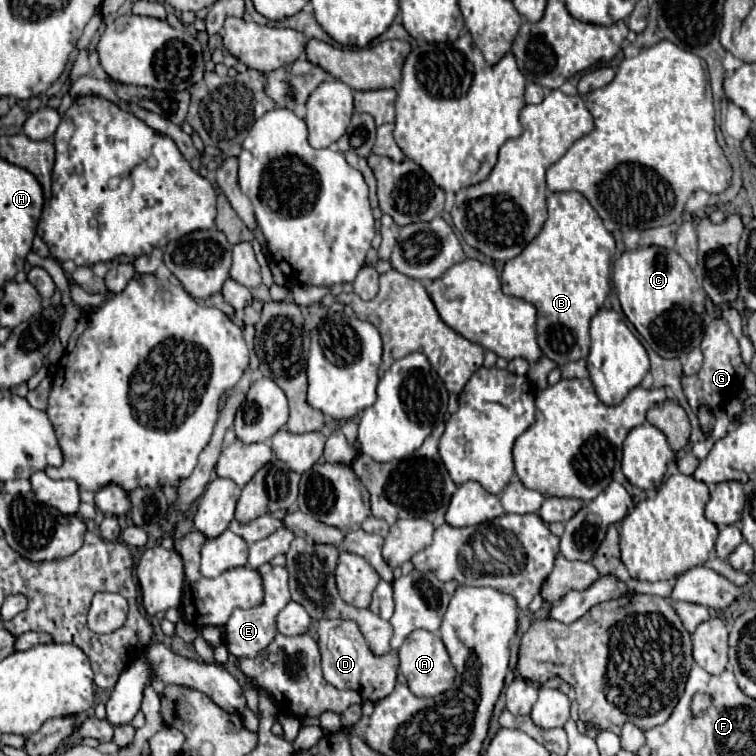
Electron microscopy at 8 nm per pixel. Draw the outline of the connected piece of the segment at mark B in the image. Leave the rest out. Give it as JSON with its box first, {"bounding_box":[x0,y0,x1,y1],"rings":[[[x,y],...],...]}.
{"bounding_box":[502,192,616,366],"rings":[[[580,192],[548,194],[548,220],[540,234],[518,254],[508,260],[502,270],[502,292],[522,298],[538,310],[538,344],[546,358],[564,366],[588,356],[590,350],[590,318],[602,308],[610,292],[610,262],[616,252],[612,234],[604,228],[602,218]]]}

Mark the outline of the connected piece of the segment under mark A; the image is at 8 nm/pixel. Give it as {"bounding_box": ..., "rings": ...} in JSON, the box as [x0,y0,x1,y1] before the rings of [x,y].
{"bounding_box":[398,630,456,696],"rings":[[[414,630],[400,646],[398,654],[400,654],[400,670],[408,680],[408,688],[416,696],[438,696],[452,686],[456,672],[454,672],[454,666],[450,664],[448,652],[438,634],[432,634],[426,630]]]}

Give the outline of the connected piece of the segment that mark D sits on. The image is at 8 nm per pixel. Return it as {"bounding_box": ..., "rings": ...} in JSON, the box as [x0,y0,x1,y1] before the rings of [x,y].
{"bounding_box":[316,620,398,702],"rings":[[[320,620],[316,630],[318,630],[318,644],[322,654],[322,672],[332,686],[336,686],[338,690],[344,690],[344,688],[356,690],[364,700],[370,700],[370,702],[382,700],[394,690],[396,670],[398,670],[396,652],[376,656],[368,648],[362,632],[352,620]]]}

